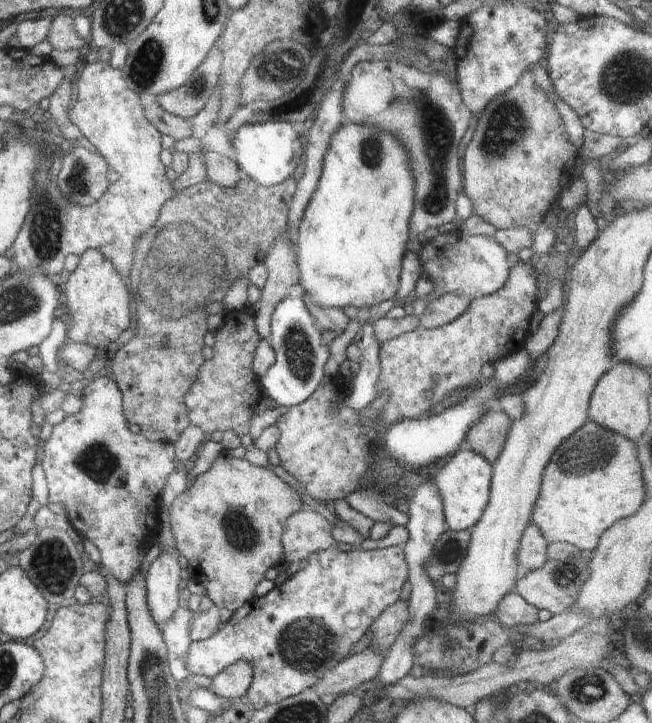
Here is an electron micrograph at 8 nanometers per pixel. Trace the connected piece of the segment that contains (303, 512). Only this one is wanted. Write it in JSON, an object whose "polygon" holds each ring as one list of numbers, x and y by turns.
{"polygon":[[302,508,286,521,282,537,284,562,289,565,308,558,309,554,341,547,331,535,331,526,323,515]]}

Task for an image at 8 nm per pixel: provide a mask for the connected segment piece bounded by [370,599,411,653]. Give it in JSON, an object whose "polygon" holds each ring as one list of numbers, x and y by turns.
{"polygon":[[398,599,394,604,387,606,371,624,370,629,374,638,370,647,383,653,386,652,410,620,408,601]]}

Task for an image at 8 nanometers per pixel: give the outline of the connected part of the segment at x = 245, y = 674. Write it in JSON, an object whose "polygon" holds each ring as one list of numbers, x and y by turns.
{"polygon":[[236,661,230,668,221,670,208,687,212,693,230,703,245,698,252,684,252,665,244,661]]}

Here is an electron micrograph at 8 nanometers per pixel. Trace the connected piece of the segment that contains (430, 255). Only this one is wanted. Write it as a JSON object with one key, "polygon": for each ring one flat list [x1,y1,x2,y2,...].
{"polygon":[[459,230,454,234,437,234,422,246,419,253,422,277,432,281,436,290,443,287,446,293,475,299,500,290,508,282,510,268,506,261,507,252,494,237,468,236]]}

